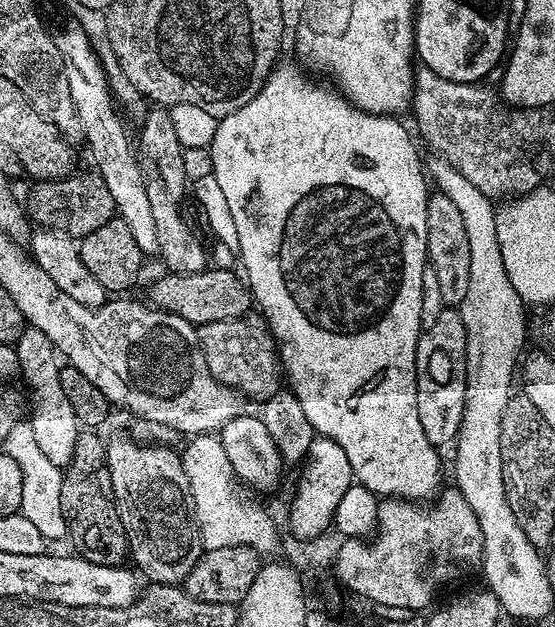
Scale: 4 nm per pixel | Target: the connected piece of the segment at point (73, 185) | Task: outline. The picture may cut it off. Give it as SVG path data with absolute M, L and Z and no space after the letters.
M74 171L60 181L37 181L29 193L27 213L38 226L47 229L62 229L74 239L86 237L95 227L114 220L115 210L111 191L107 191L107 183L95 171L80 173Z

